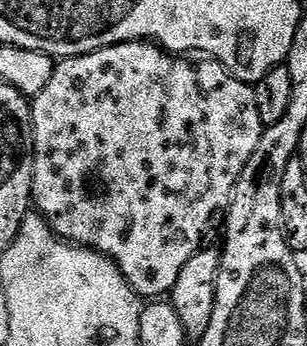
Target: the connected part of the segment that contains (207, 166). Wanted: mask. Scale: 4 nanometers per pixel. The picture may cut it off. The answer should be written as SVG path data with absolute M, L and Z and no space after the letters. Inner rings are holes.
M150 41L121 43L115 47L105 47L90 55L79 55L77 59L61 60L54 68L52 81L39 95L33 96L34 116L34 194L32 203L40 210L41 218L49 223L59 240L69 241L101 255L109 255L117 263L122 275L130 282L134 291L146 301L158 301L173 292L176 281L184 265L192 261L198 251L203 250L202 238L214 223L218 211L231 206L235 198L234 186L242 179L246 166L251 166L258 147L262 144L264 124L258 108L258 92L253 86L240 81L217 61L189 63L189 58L162 50Z

